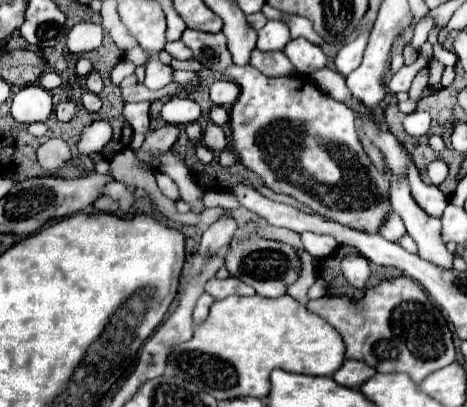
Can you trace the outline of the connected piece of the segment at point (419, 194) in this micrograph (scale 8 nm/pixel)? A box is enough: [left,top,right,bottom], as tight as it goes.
[405,150,449,216]

